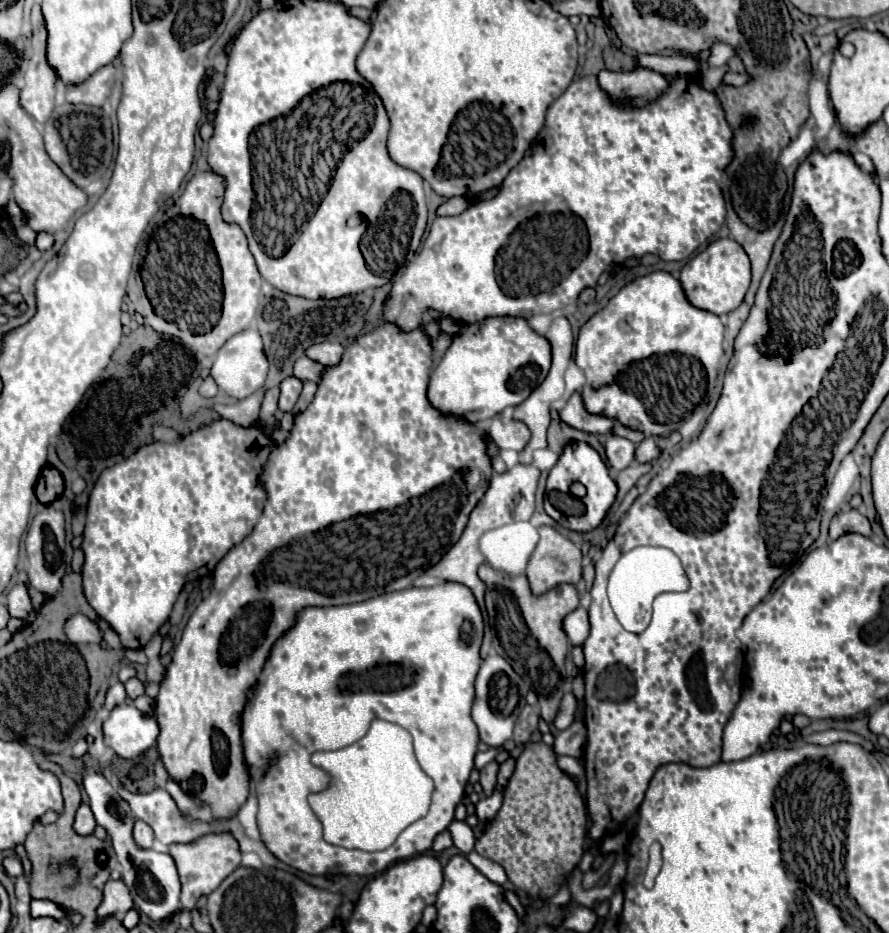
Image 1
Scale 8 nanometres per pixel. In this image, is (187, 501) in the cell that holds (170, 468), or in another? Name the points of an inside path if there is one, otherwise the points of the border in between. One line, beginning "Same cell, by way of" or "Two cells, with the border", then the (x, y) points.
Same cell, by way of (179, 483)

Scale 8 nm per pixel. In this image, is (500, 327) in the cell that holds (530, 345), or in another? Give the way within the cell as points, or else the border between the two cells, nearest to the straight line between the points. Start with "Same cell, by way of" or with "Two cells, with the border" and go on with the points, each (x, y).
Same cell, by way of (520, 328)

